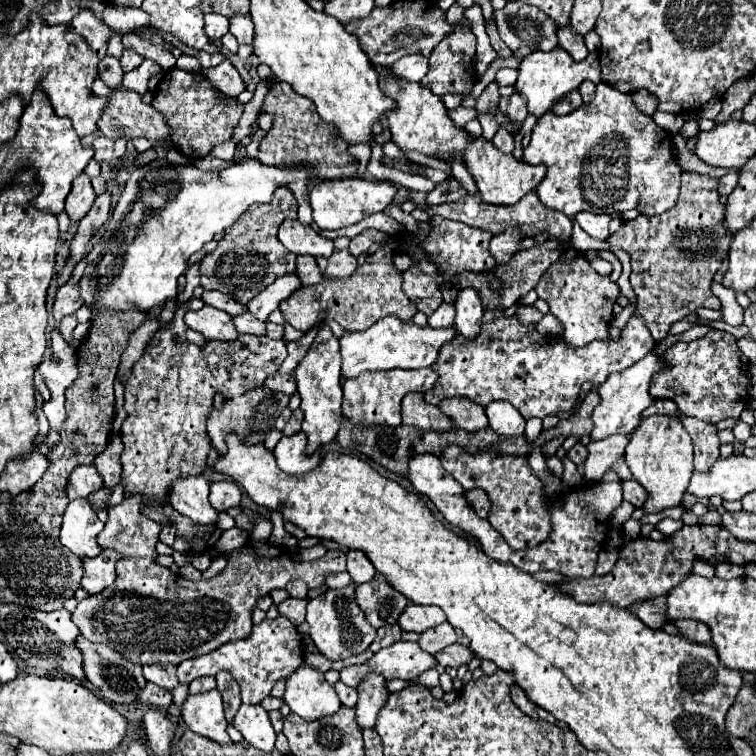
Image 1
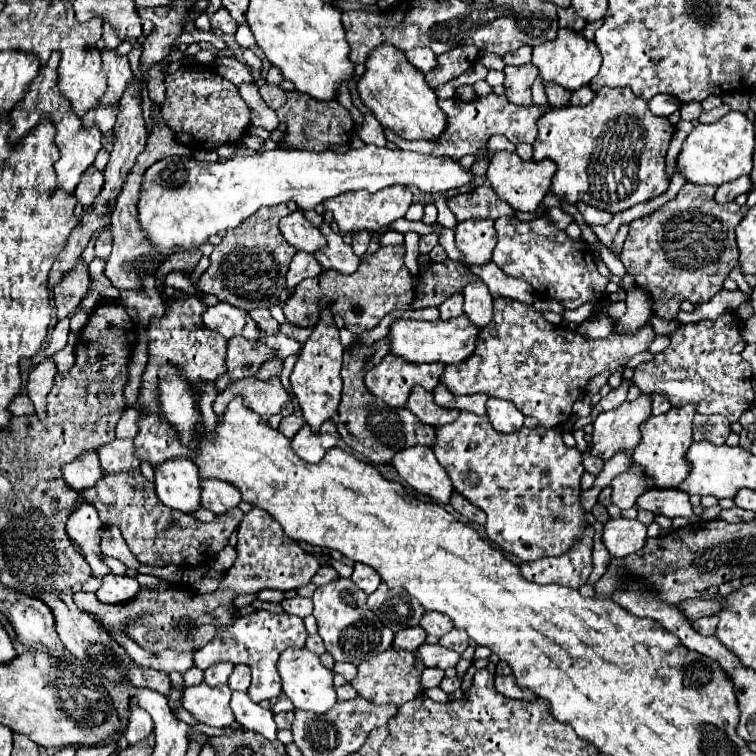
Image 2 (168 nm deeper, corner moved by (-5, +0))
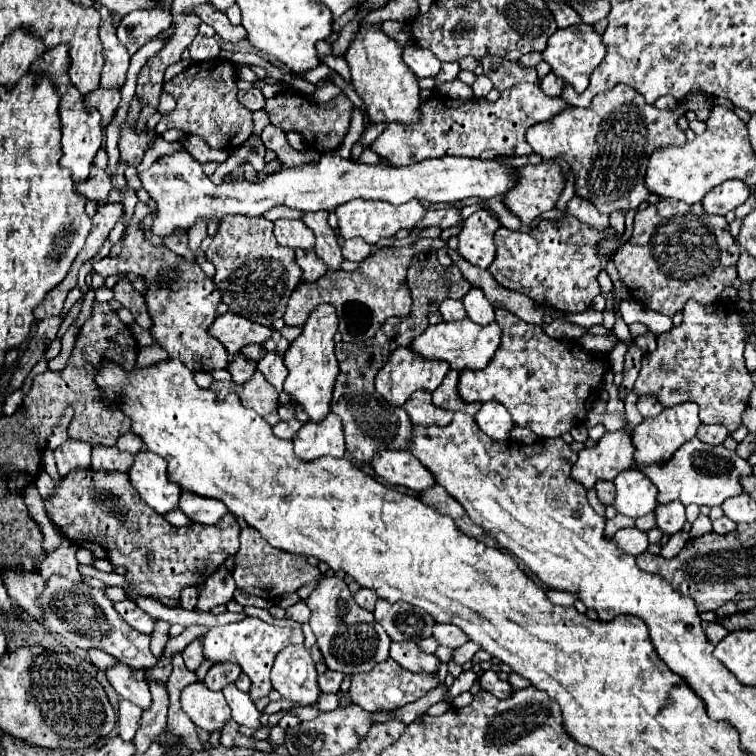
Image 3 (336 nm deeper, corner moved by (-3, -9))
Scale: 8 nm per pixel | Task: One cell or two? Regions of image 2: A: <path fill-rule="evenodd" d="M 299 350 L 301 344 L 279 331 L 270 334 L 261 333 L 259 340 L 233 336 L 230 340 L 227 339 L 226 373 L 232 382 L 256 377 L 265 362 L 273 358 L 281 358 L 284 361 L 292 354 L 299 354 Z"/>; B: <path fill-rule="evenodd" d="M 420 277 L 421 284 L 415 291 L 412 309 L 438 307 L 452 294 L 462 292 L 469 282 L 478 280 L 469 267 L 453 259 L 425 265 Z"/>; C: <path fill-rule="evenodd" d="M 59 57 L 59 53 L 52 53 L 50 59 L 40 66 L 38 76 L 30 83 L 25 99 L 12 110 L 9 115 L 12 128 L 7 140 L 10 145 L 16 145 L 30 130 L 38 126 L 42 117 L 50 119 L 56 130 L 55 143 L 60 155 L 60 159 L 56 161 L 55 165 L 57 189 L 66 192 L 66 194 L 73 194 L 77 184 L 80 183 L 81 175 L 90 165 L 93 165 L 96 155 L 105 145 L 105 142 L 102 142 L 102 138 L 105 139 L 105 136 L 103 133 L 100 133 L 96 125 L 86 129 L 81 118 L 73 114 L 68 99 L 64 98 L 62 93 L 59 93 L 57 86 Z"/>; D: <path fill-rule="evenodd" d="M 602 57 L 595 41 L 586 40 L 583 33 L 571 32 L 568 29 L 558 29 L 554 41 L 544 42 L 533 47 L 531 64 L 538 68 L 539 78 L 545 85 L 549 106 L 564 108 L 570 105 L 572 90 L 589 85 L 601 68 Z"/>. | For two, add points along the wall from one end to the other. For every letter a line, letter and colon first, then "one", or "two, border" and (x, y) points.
A: two, border (258, 340), (268, 345), (277, 357)
B: one
C: one
D: two, border (545, 85), (548, 82), (552, 82), (571, 90)

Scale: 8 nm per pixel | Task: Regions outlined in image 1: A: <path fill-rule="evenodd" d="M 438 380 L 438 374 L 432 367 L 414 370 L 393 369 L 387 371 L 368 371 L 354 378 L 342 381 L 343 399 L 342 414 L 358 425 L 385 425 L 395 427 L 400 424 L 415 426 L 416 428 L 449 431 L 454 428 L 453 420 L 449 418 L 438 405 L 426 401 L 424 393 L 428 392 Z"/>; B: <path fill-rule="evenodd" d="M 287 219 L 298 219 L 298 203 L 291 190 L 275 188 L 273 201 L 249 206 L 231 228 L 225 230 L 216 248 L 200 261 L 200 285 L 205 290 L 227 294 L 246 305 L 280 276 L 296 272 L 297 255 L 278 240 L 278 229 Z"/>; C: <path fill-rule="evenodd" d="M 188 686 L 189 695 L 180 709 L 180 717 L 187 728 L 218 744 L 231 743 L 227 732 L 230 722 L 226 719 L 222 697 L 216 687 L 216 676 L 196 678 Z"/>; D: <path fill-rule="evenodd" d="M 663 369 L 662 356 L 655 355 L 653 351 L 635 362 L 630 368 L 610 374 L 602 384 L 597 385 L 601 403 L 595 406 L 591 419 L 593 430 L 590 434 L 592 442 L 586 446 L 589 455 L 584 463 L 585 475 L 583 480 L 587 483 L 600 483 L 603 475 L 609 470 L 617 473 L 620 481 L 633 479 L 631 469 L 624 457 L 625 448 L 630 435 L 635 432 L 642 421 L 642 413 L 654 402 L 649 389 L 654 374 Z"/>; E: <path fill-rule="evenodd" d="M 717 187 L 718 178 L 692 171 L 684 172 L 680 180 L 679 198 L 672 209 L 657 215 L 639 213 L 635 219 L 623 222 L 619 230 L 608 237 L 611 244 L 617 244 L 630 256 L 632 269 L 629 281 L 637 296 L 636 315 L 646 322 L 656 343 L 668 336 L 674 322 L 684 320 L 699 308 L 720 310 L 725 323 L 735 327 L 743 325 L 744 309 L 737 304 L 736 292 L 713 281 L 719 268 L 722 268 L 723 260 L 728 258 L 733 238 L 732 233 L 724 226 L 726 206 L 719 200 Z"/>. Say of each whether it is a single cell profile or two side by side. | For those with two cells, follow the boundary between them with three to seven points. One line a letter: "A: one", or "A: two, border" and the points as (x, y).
A: two, border (423, 393), (421, 391), (409, 391), (402, 398), (400, 403), (402, 423)
B: one
C: two, border (216, 687), (207, 691), (189, 694)
D: two, border (629, 435), (612, 434), (592, 441)
E: two, border (712, 280), (710, 289), (720, 302), (720, 311)

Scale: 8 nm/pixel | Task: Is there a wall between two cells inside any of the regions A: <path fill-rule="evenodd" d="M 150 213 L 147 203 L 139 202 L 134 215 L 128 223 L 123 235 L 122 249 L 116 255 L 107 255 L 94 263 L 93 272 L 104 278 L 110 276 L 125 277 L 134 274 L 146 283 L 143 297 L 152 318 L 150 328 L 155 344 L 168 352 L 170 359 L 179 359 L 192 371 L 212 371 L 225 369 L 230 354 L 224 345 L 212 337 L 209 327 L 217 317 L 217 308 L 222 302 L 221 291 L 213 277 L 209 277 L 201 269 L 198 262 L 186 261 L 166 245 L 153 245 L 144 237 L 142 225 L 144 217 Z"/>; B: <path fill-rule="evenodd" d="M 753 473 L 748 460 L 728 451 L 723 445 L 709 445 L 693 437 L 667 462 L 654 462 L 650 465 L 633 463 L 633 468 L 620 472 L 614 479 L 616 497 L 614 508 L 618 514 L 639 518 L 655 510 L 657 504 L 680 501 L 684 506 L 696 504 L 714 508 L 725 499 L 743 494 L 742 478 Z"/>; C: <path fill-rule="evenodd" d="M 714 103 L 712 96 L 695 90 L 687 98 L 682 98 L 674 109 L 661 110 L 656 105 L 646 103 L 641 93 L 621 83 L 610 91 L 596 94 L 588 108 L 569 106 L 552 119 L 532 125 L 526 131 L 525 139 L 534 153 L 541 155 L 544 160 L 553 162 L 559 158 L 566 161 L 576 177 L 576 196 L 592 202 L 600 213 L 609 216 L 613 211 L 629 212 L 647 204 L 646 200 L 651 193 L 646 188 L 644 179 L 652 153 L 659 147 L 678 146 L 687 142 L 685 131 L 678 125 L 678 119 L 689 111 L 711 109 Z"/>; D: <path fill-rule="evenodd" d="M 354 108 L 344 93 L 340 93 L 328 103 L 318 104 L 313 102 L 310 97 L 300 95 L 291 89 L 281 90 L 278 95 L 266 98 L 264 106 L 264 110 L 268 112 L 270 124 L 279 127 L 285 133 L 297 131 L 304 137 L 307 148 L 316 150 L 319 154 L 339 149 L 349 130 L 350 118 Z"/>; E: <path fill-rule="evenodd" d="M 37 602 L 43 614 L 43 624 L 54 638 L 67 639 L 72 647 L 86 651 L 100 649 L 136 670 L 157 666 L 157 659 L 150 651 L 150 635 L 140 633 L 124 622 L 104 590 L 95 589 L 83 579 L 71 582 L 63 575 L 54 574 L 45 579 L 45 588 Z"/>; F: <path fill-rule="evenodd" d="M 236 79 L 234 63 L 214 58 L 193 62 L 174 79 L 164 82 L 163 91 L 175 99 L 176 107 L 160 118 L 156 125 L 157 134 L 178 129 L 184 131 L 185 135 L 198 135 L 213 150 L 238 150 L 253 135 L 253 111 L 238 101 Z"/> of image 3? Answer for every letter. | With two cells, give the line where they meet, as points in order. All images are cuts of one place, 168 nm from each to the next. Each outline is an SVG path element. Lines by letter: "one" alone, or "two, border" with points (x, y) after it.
A: one
B: two, border (633, 468), (639, 470), (656, 488), (655, 498), (657, 503)
C: one
D: one
E: one
F: one

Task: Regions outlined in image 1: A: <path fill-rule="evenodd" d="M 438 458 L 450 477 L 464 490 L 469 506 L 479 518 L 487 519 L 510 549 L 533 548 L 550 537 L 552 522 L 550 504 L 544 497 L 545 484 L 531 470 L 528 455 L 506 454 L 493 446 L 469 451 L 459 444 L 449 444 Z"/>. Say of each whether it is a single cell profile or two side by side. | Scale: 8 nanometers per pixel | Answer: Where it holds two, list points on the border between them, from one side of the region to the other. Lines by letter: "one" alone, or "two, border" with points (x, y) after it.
A: two, border (464, 491), (466, 489), (479, 488), (484, 492), (489, 503), (487, 518)

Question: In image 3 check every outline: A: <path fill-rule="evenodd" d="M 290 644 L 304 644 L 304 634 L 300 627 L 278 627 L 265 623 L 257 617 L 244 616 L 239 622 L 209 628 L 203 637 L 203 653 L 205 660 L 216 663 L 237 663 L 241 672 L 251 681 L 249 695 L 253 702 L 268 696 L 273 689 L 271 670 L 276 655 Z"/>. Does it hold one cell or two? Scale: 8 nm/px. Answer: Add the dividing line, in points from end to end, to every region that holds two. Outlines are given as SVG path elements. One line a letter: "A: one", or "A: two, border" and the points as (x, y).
A: one

